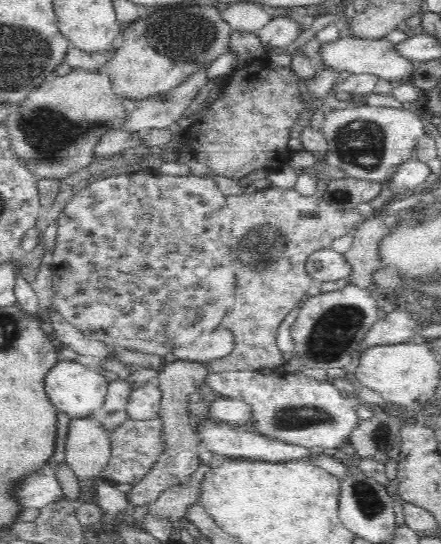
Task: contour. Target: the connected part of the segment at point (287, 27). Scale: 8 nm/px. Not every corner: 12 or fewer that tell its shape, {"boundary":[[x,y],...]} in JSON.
{"boundary":[[276,17],[259,30],[262,46],[287,47],[302,32],[289,17]]}

